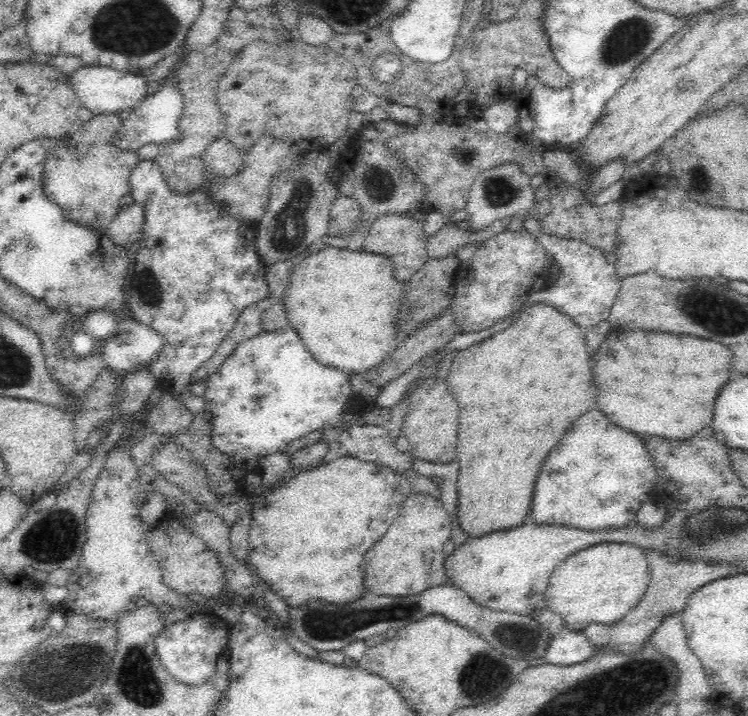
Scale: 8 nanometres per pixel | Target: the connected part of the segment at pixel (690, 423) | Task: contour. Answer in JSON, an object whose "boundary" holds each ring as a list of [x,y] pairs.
{"boundary":[[[636,330],[636,332],[610,332],[608,338],[604,340],[604,344],[598,350],[598,356],[594,358],[594,384],[598,386],[598,406],[602,408],[602,412],[606,416],[612,416],[612,422],[622,426],[624,430],[630,432],[638,432],[638,434],[658,434],[664,438],[674,440],[686,440],[700,432],[702,428],[708,428],[712,422],[712,408],[714,408],[714,400],[720,394],[720,390],[724,388],[724,384],[730,380],[730,360],[732,360],[732,351],[721,342],[714,340],[704,340],[704,338],[694,338],[694,336],[680,336],[680,334],[660,334],[660,332],[644,332],[644,330]]]}

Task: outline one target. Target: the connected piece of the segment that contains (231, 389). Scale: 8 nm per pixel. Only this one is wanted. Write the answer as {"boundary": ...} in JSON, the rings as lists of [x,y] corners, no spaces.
{"boundary":[[[292,327],[273,332],[264,331],[256,338],[238,344],[224,364],[205,381],[203,397],[213,416],[213,445],[227,454],[245,473],[259,472],[260,456],[276,453],[280,446],[286,446],[308,432],[328,430],[336,426],[347,412],[356,413],[363,409],[369,411],[375,407],[373,402],[368,402],[360,393],[352,391],[351,377],[345,370],[326,368],[318,364]]]}

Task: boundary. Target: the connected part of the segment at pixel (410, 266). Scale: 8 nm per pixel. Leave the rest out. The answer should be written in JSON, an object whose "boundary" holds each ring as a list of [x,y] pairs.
{"boundary":[[[385,214],[378,217],[362,232],[362,251],[386,255],[396,267],[396,280],[410,280],[424,268],[428,260],[427,244],[429,235],[424,232],[421,223],[408,214]]]}

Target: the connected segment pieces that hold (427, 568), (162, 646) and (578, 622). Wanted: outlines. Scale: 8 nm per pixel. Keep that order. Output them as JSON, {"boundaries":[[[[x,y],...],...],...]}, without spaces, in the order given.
{"boundaries":[[[[412,492],[408,495],[406,502],[400,509],[400,518],[390,526],[386,536],[368,550],[366,558],[366,594],[373,592],[378,596],[403,597],[413,594],[420,594],[429,588],[446,584],[446,571],[444,571],[444,553],[442,548],[444,542],[451,538],[450,536],[450,518],[449,514],[442,508],[442,502],[426,496],[426,493]]],[[[211,612],[209,614],[190,615],[163,628],[155,640],[155,649],[161,665],[174,679],[186,684],[198,686],[208,682],[216,672],[217,658],[222,646],[226,644],[230,624]]],[[[631,543],[594,544],[555,566],[545,592],[545,605],[575,631],[592,623],[611,625],[640,602],[650,581],[651,568],[645,551],[638,546]]]]}

